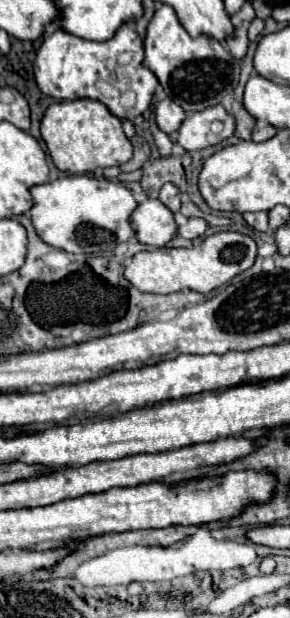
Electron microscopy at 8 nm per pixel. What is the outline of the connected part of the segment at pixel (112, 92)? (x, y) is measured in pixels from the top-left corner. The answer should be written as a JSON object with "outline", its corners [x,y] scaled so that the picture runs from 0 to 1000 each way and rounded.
{"outline":[[[459,36],[417,39],[397,58],[362,68],[286,65],[197,45],[134,74],[114,117],[148,152],[197,162],[341,162],[410,194],[459,194],[493,184],[521,172],[541,142],[534,120],[493,107],[493,65],[466,52]]]}

